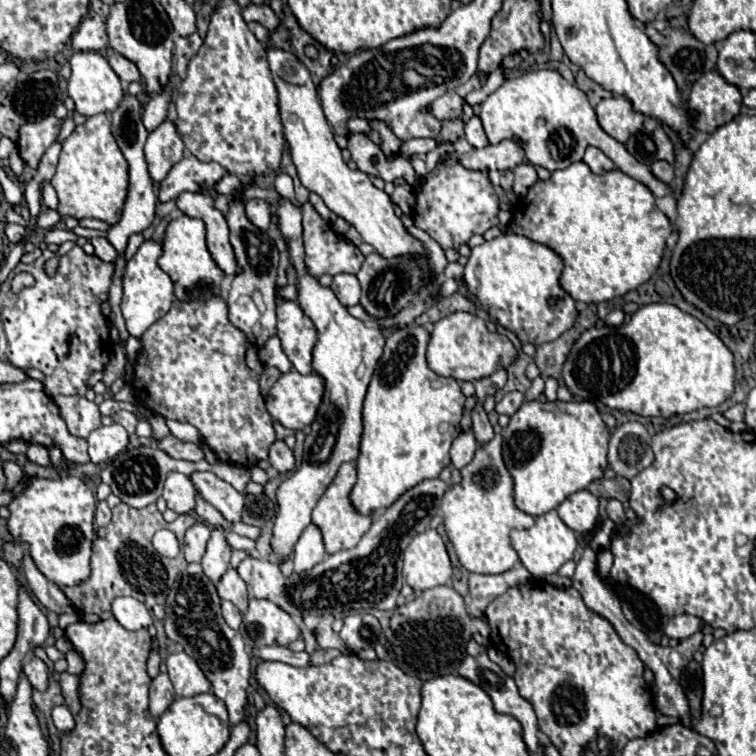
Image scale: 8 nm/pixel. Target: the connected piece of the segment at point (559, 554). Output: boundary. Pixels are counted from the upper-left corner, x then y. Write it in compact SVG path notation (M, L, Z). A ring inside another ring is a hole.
M550 510L544 516L538 516L536 524L532 528L528 528L528 530L512 530L510 532L510 542L512 542L514 550L516 550L522 566L532 574L532 578L546 578L550 574L556 574L564 562L572 560L574 550L578 546L574 530L570 530L560 520L556 510Z

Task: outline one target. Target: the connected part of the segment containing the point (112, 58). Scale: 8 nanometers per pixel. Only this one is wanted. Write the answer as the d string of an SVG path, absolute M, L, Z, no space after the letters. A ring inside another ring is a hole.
M112 52L106 60L108 60L108 64L112 66L112 70L118 74L118 78L120 78L124 84L130 84L130 82L140 80L140 72L138 72L138 68L136 68L130 60L126 60L124 56Z

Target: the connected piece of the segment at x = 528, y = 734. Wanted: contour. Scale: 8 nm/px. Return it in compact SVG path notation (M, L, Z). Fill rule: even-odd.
M484 650L482 654L478 654L478 656L466 656L466 658L462 660L460 668L458 668L458 674L464 676L464 678L468 678L468 680L472 680L474 684L480 684L480 688L484 688L484 692L488 692L488 696L492 696L494 708L496 708L498 712L510 714L510 716L514 716L514 718L522 724L522 738L524 738L524 744L526 744L528 752L534 754L534 752L538 750L538 746L540 746L540 742L538 742L538 722L536 722L536 712L534 712L532 704L520 696L514 678L508 676L508 674L504 674L502 668L500 668L498 664L494 664L494 662L488 658L486 650Z

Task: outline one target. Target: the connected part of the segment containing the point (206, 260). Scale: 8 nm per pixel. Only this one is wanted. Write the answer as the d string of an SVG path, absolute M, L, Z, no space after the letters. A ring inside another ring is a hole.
M182 214L168 224L162 240L162 256L158 258L158 266L170 276L178 300L206 300L208 296L220 296L220 282L224 280L224 272L216 268L206 248L202 220Z

